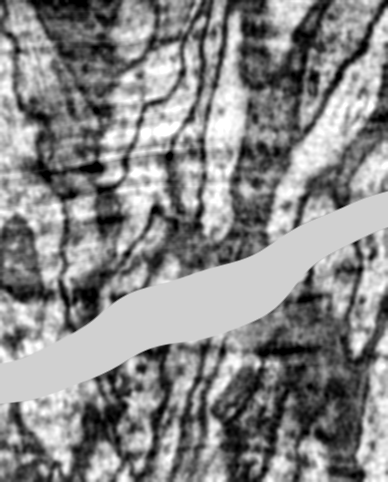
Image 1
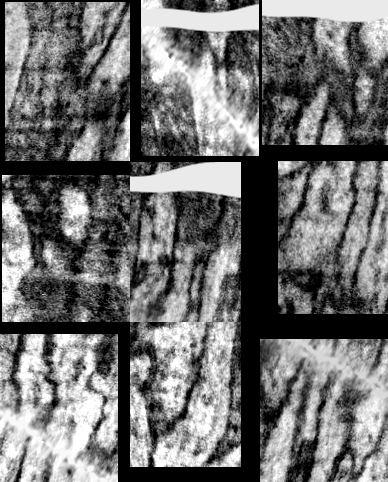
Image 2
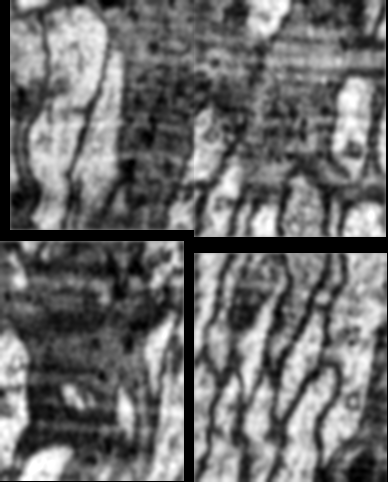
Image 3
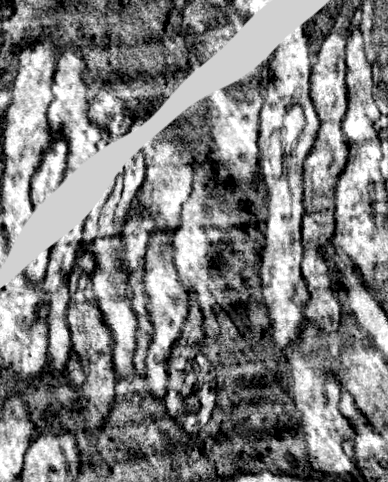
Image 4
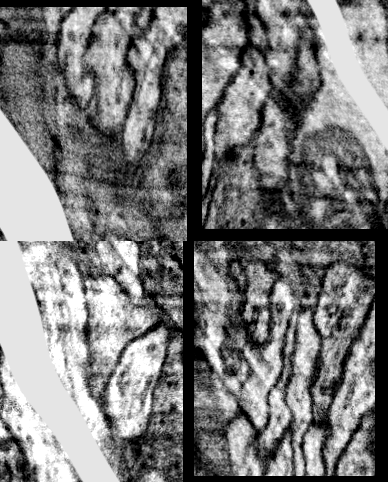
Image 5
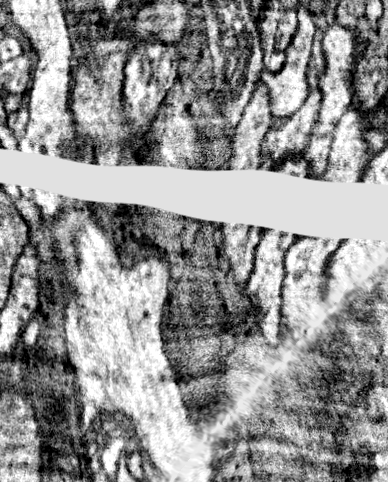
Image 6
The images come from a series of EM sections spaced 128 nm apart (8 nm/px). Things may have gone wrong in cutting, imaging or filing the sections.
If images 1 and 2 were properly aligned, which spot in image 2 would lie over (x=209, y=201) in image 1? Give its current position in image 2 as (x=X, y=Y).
(x=197, y=225)

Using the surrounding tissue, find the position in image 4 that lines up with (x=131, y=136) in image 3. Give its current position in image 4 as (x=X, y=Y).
(x=286, y=335)

